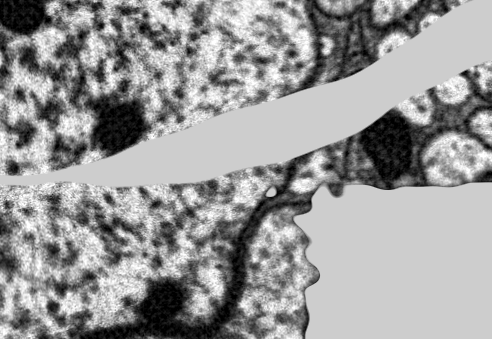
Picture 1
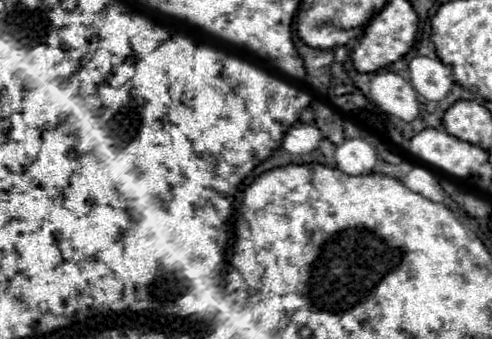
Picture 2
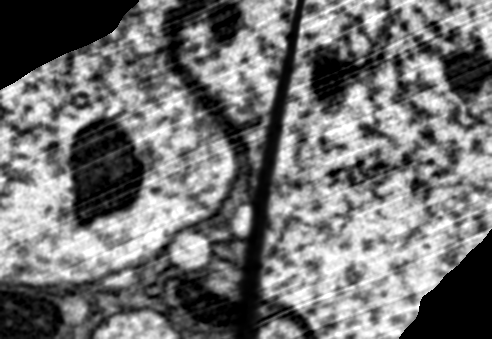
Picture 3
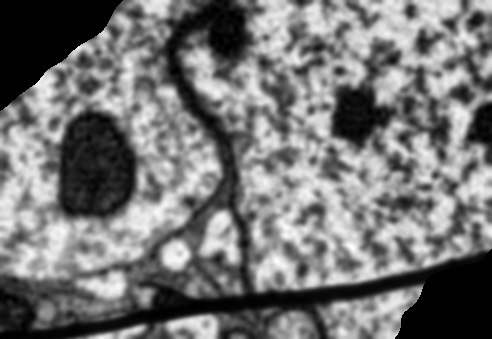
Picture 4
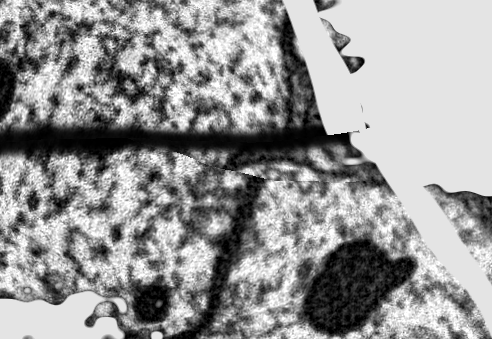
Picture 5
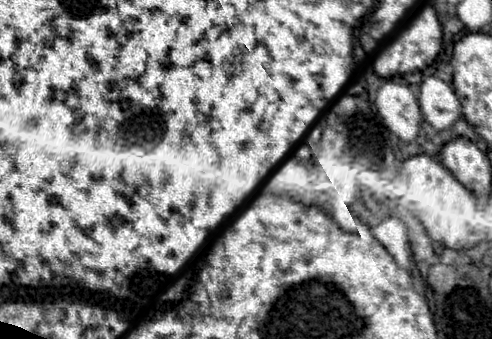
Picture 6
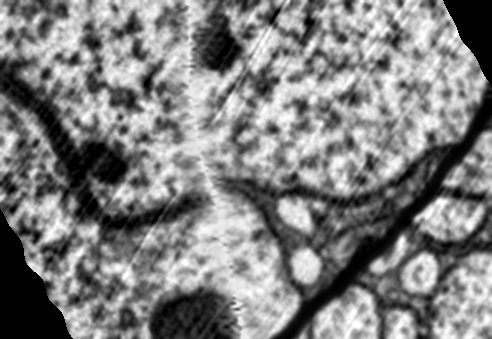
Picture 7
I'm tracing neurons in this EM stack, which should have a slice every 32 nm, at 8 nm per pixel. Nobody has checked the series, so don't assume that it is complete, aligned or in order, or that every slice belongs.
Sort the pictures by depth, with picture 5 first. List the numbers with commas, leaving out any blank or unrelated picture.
5, 3, 2, 6, 7, 4, 1

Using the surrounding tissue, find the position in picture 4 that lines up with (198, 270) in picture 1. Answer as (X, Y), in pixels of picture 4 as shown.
(229, 86)

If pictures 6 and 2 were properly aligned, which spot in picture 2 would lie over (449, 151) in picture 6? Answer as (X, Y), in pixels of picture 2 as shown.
(451, 114)

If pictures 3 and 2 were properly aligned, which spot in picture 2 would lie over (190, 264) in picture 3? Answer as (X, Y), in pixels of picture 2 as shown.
(367, 149)

